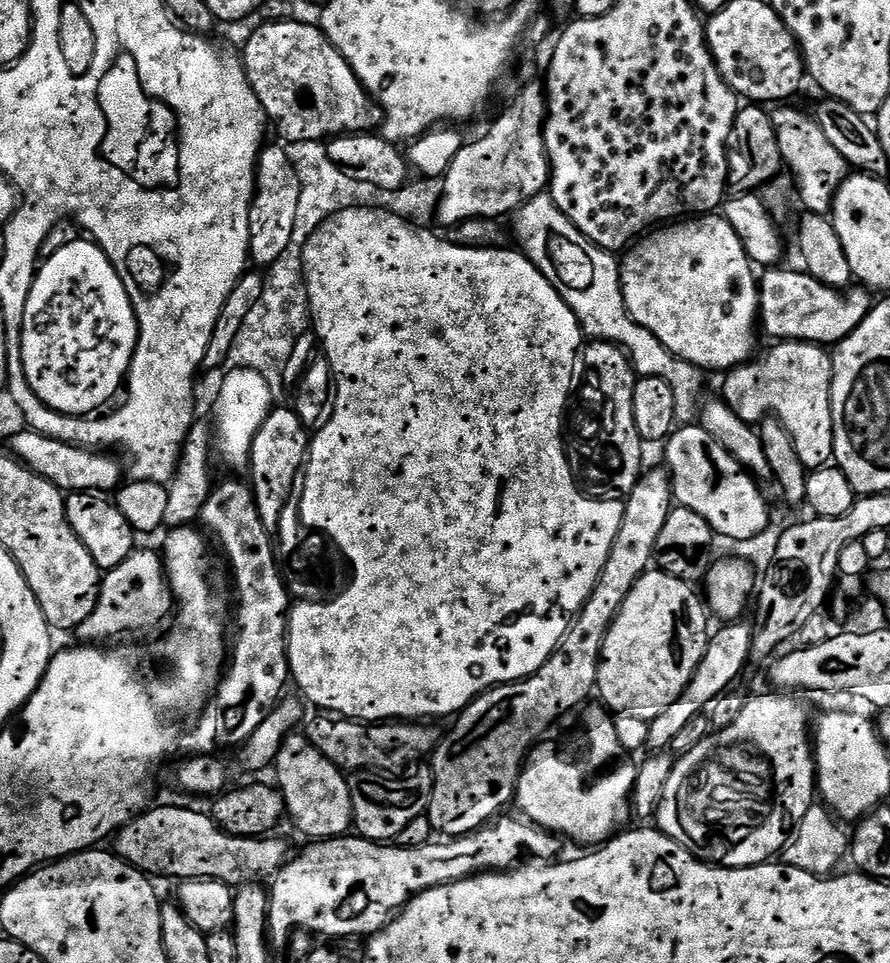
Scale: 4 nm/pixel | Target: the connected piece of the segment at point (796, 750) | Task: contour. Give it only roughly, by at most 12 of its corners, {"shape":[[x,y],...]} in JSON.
{"shape":[[756,696],[670,770],[654,824],[779,857],[818,796],[810,720]]}

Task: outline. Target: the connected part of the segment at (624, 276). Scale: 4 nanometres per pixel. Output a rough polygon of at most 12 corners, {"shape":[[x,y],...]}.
{"shape":[[723,215],[649,231],[626,310],[701,370],[753,359],[758,276]]}

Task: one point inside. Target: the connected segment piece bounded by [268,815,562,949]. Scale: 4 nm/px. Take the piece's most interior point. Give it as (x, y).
(347, 886)

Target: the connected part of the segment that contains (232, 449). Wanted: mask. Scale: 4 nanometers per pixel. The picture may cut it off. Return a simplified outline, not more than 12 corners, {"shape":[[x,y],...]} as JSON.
{"shape":[[232,368],[216,392],[212,428],[228,468],[249,467],[274,390]]}

